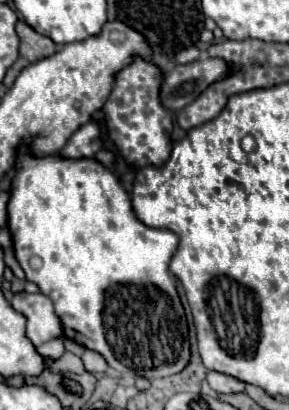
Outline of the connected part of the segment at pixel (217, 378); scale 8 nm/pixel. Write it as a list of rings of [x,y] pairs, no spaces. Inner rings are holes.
[[[210,371],[206,381],[210,383],[210,387],[216,391],[216,393],[242,393],[246,391],[244,389],[244,383],[230,377],[230,375],[224,375],[224,373],[218,373],[218,371]]]

